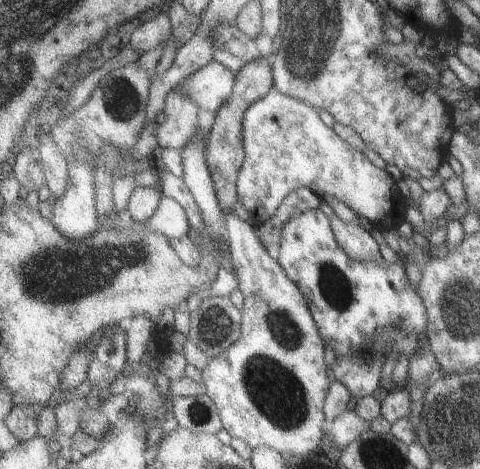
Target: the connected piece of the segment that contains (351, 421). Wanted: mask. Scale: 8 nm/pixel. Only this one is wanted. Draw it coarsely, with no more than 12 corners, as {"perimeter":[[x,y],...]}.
{"perimeter":[[347,409],[324,420],[323,435],[339,449],[370,429]]}

